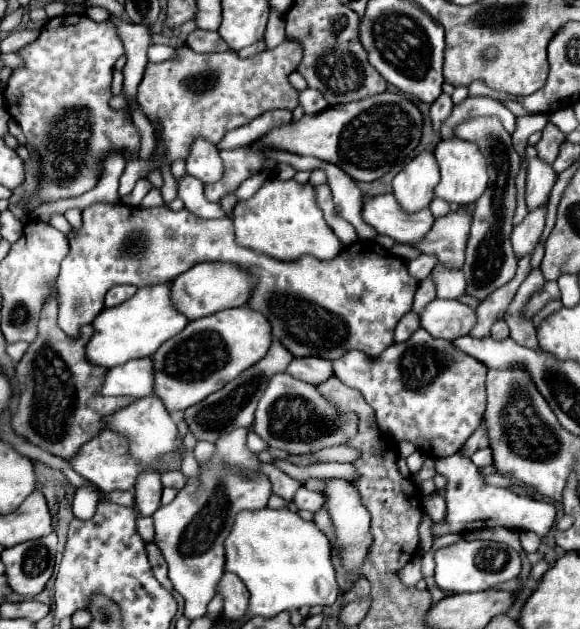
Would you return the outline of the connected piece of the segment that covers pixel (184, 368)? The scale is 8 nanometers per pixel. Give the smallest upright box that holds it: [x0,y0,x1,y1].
[153,305,271,413]

